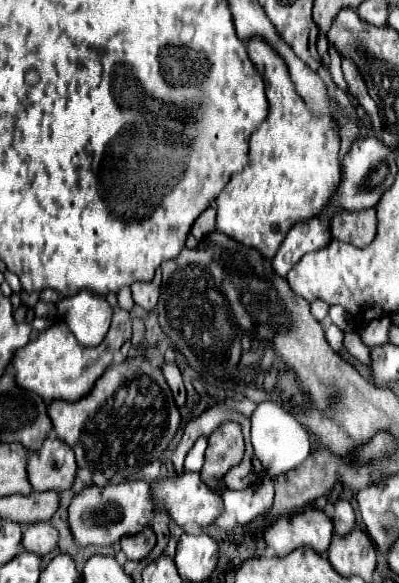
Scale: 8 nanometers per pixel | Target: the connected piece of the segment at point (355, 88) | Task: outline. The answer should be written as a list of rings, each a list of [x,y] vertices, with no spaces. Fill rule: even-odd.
[[[343,56],[343,76],[345,76],[345,82],[349,86],[349,92],[359,100],[359,104],[367,110],[367,114],[371,116],[371,124],[373,124],[373,130],[379,132],[379,114],[377,114],[377,104],[371,100],[369,92],[367,92],[367,86],[365,86],[365,80],[357,68],[357,64]]]

